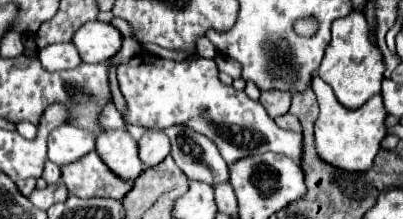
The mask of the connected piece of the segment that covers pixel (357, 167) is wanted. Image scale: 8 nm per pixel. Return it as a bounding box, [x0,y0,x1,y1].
[312,74,386,172]

